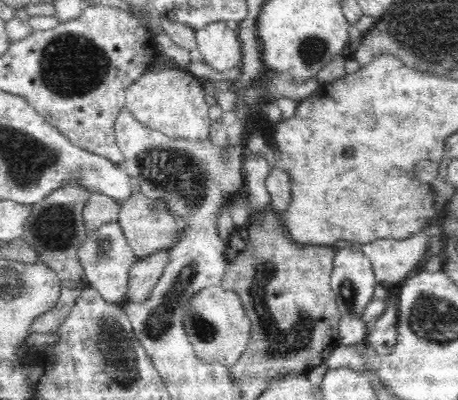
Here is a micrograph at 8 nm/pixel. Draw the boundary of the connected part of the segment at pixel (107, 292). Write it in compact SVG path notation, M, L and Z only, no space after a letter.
M110 221L96 230L90 231L80 248L76 251L79 262L85 270L85 278L102 298L112 303L122 303L128 288L129 272L138 260L128 244L126 235L118 221Z

